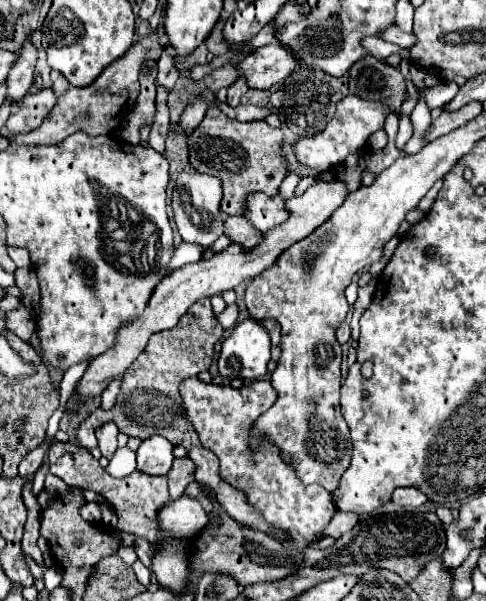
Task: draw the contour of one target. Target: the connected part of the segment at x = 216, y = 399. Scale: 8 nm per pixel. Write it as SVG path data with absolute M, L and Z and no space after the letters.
M188 378L180 384L180 396L184 402L184 414L196 430L202 446L218 456L220 476L228 480L228 484L248 492L252 506L260 508L270 524L288 528L288 532L296 536L296 540L288 540L286 544L292 544L298 550L310 546L308 540L312 540L312 536L316 536L316 532L320 532L320 528L324 528L336 512L328 490L318 484L300 484L292 472L292 466L280 458L280 450L268 442L254 452L248 448L248 432L252 424L276 400L276 390L270 380L254 380L252 384L236 390L232 386L204 384L198 378Z

